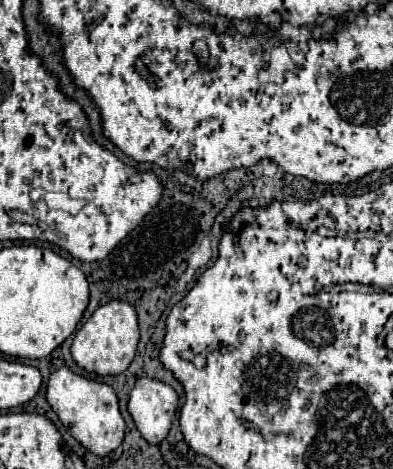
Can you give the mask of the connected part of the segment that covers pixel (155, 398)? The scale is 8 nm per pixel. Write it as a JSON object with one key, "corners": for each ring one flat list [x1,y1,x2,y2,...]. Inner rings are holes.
{"corners":[[141,377,135,383,127,411,147,443,159,445,167,437,177,401,177,393,157,379]]}

